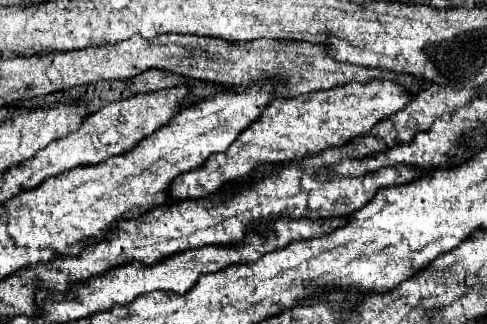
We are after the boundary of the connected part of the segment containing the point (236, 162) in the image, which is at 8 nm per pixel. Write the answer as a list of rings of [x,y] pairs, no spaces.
[[[372,80],[366,84],[348,82],[338,88],[302,94],[298,98],[274,98],[262,116],[252,122],[226,152],[212,154],[204,164],[178,176],[170,188],[168,198],[172,202],[186,198],[206,198],[218,192],[226,182],[246,178],[262,164],[278,164],[286,160],[298,160],[308,154],[326,150],[328,146],[342,146],[354,136],[370,130],[382,118],[402,110],[410,102],[410,92],[388,80]]]

